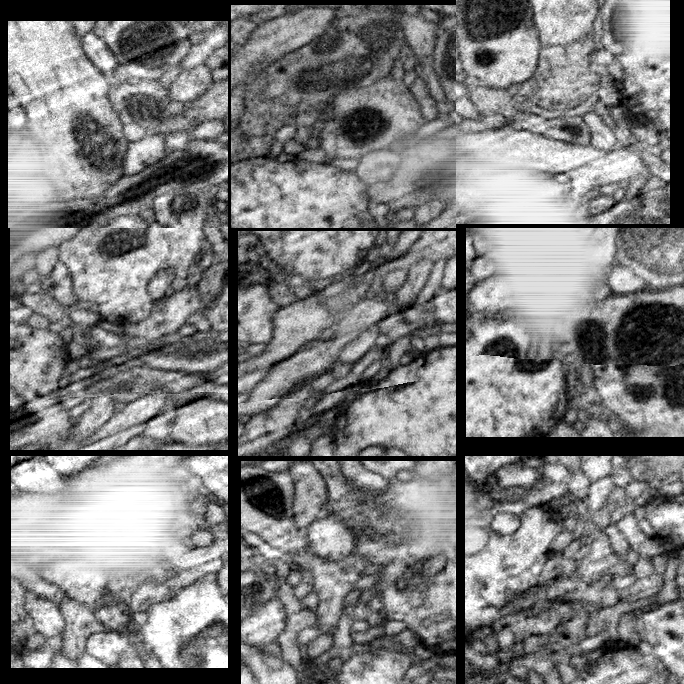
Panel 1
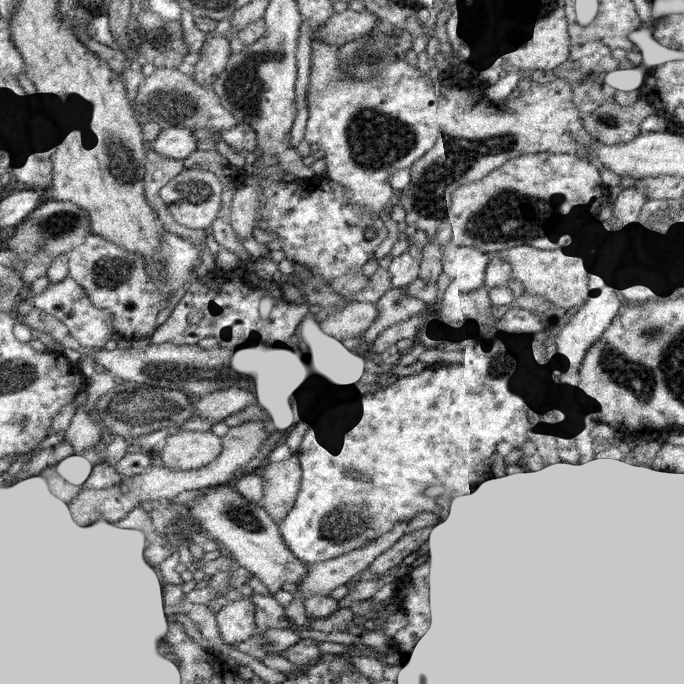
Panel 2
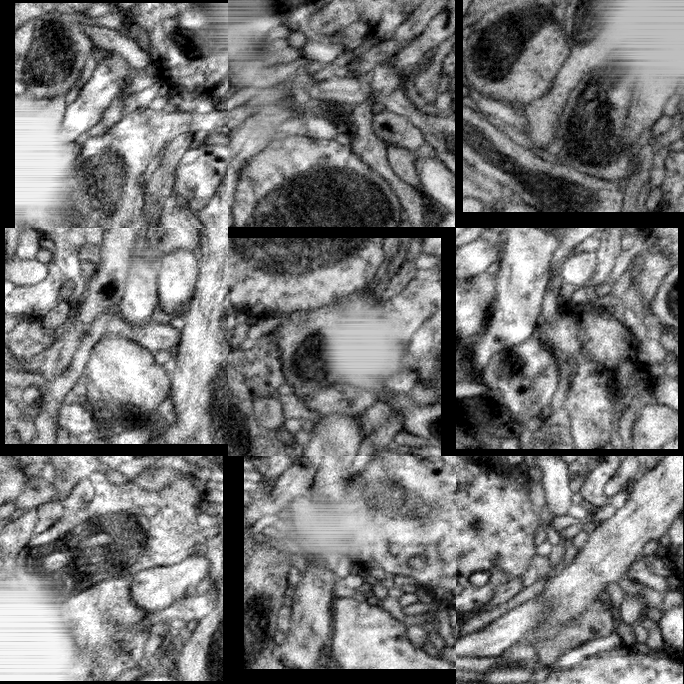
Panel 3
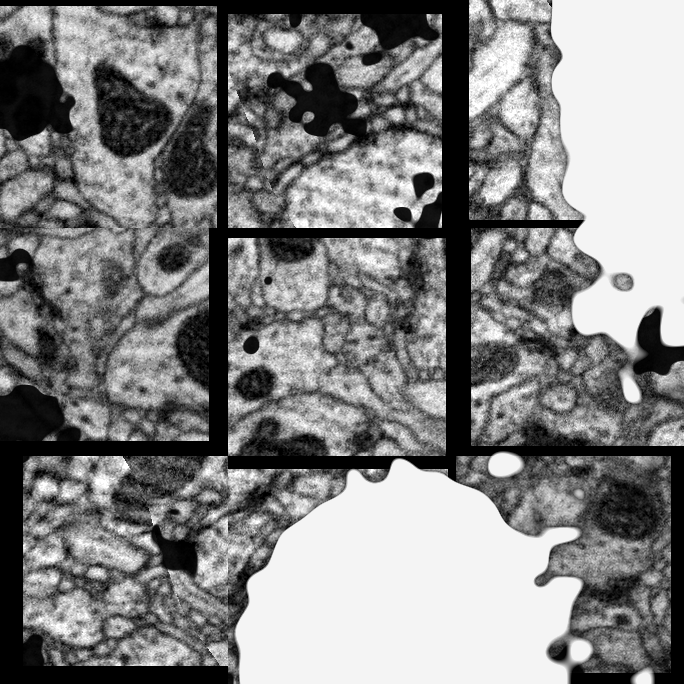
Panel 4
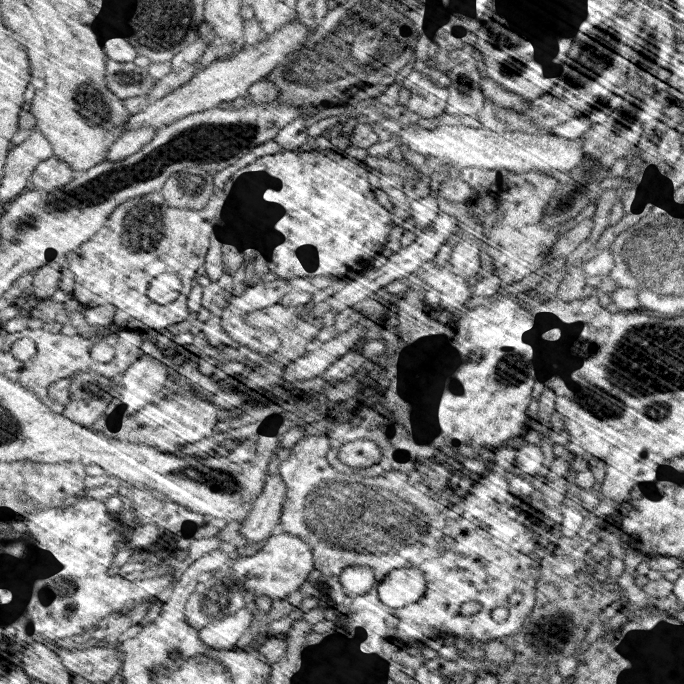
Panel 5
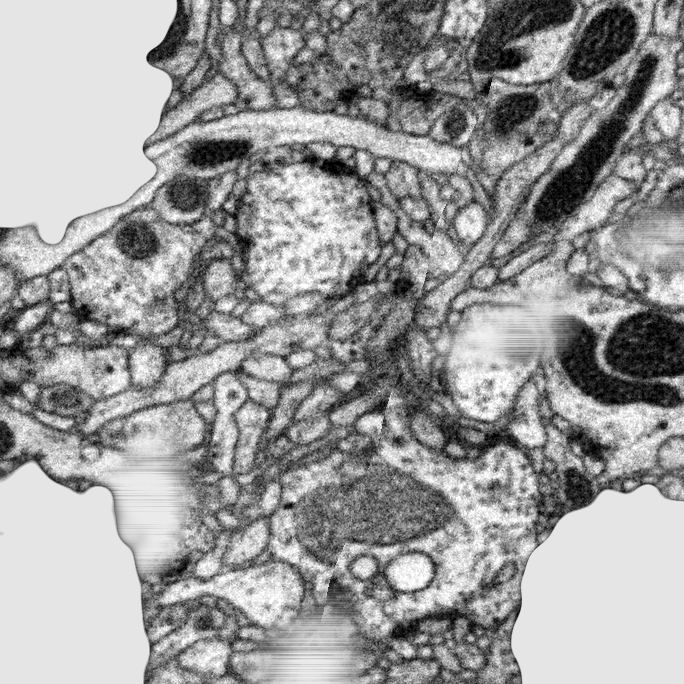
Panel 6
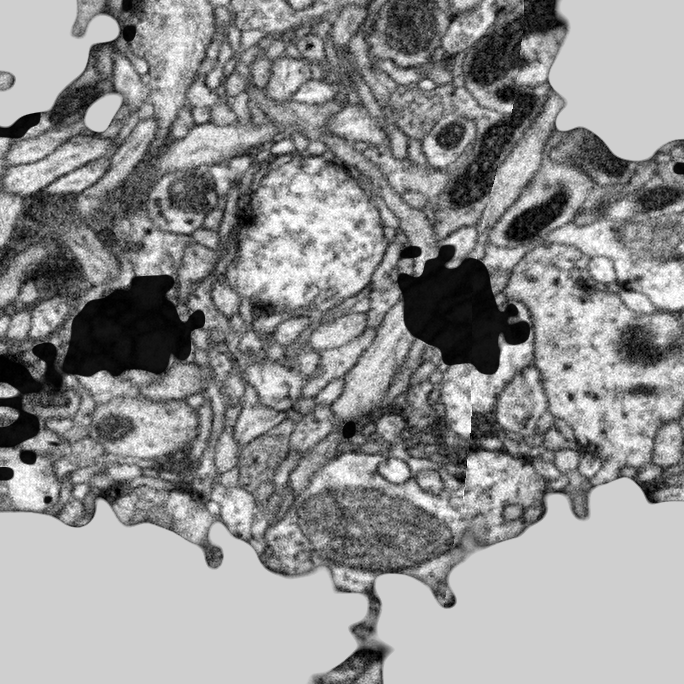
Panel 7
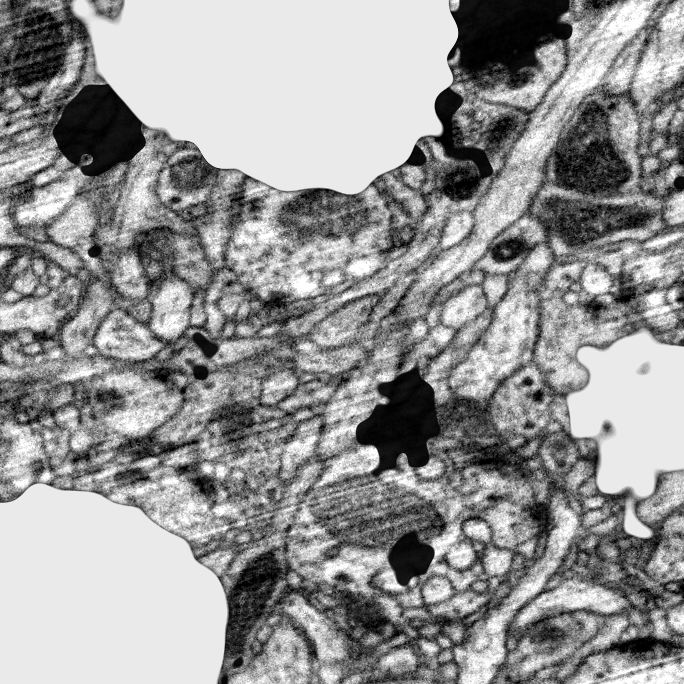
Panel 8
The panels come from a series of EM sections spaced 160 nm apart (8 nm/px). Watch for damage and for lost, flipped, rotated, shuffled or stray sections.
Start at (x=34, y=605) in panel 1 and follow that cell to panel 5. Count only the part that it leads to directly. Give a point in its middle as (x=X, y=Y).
(x=41, y=665)

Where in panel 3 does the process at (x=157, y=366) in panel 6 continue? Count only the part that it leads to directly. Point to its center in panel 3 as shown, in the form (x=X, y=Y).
(x=178, y=272)

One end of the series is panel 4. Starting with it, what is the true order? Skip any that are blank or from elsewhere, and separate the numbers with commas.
4, 2, 1, 5, 6, 7, 8, 3

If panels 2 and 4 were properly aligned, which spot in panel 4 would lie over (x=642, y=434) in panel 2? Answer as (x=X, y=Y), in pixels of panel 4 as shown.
(x=162, y=422)

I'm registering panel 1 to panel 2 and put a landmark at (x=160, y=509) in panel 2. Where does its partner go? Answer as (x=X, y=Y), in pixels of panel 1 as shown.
(x=186, y=477)

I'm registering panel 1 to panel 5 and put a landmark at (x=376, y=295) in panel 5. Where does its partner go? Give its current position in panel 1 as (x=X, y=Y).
(x=368, y=298)

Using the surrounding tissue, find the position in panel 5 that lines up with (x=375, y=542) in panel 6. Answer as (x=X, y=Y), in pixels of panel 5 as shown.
(x=370, y=555)

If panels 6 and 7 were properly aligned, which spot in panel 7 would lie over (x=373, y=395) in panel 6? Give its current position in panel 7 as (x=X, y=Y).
(x=376, y=397)

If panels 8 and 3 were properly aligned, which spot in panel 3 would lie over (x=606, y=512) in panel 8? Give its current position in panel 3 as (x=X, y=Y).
(x=604, y=511)

